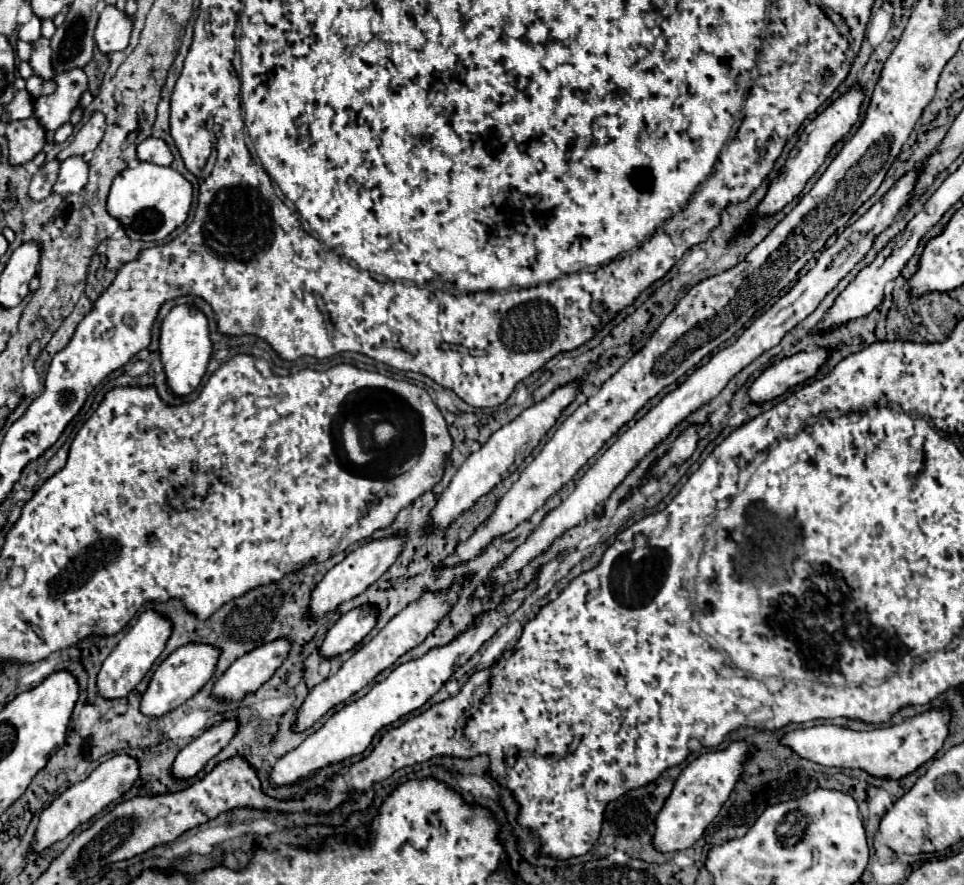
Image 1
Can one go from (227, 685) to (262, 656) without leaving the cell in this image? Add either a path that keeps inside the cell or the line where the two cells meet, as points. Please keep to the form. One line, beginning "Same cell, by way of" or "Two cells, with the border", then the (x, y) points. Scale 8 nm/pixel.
Same cell, by way of (245, 669)

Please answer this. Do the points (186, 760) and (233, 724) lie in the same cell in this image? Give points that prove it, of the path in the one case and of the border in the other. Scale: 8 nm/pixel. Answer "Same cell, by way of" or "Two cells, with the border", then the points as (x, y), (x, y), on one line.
Same cell, by way of (206, 737)

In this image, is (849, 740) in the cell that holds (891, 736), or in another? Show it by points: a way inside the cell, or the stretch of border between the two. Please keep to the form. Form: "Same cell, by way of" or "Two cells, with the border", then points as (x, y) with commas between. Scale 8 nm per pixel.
Same cell, by way of (862, 749)

